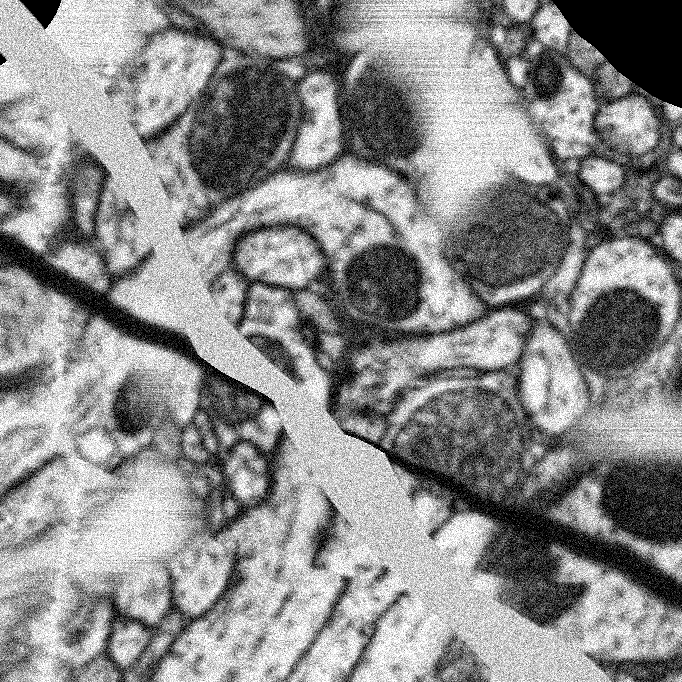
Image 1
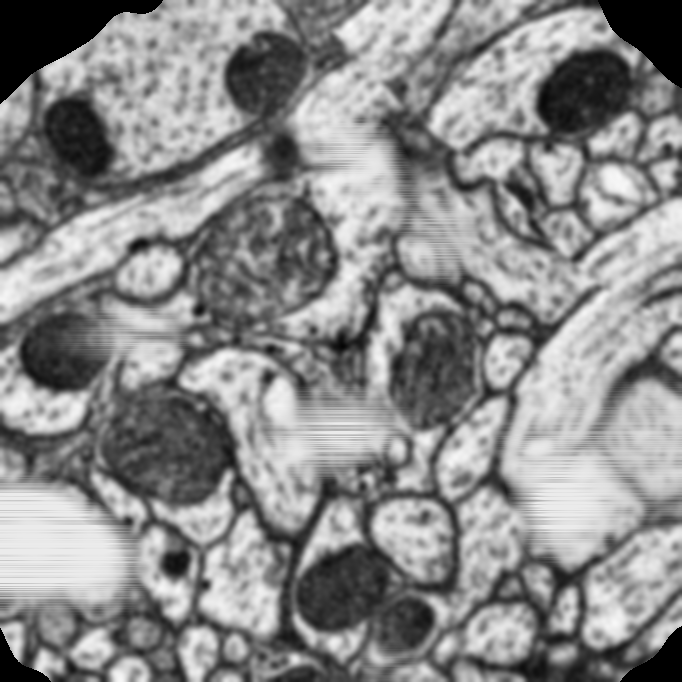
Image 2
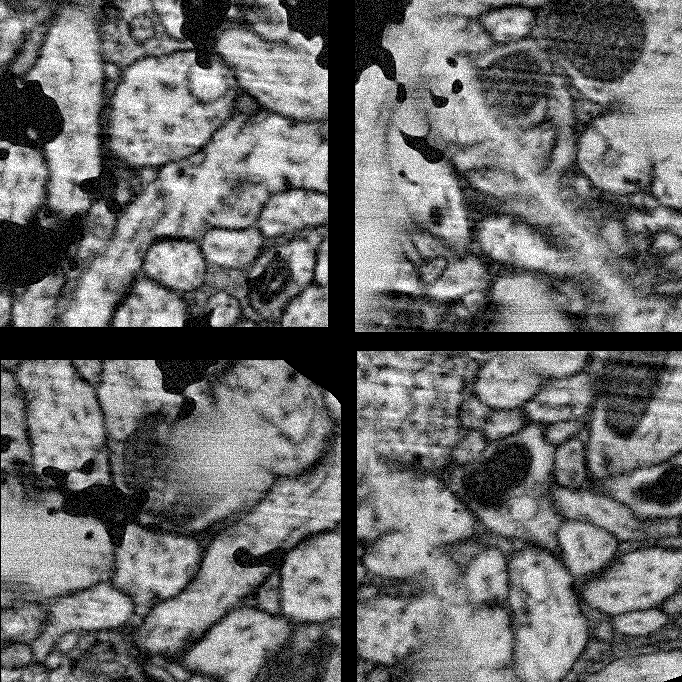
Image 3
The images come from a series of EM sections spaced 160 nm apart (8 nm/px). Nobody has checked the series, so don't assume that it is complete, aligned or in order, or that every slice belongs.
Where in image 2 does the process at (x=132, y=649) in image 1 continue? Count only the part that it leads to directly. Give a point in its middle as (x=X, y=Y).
(x=619, y=138)

